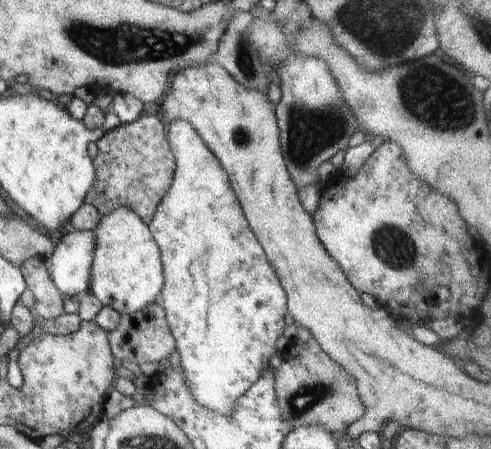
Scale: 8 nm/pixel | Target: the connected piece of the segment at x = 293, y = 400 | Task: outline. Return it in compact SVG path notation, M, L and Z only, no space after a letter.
M297 327L296 338L284 348L280 356L282 364L273 372L280 418L290 431L303 426L317 426L329 433L343 433L365 413L356 381L321 349L309 330Z

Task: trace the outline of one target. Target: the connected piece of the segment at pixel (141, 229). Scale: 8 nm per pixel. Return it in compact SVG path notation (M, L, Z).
M117 207L105 217L101 216L101 223L94 231L97 243L89 289L103 306L111 306L129 316L155 301L160 302L165 281L162 258L144 221L132 209Z

